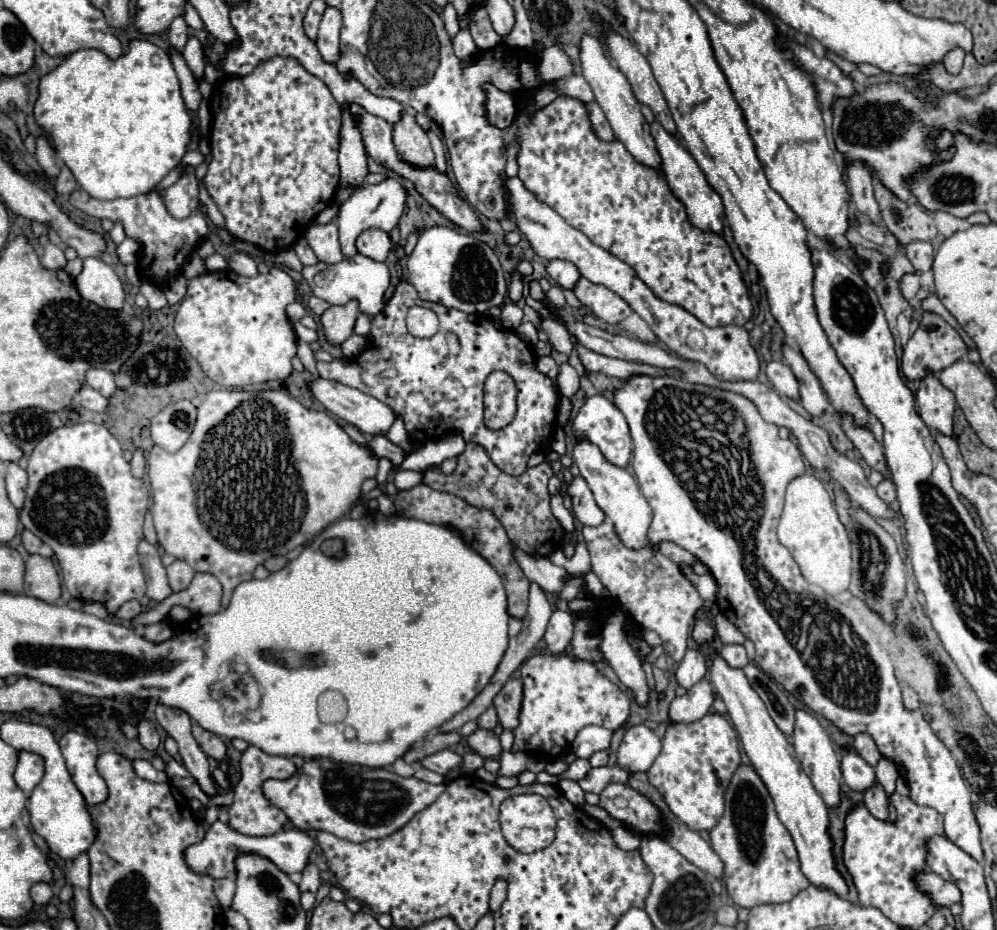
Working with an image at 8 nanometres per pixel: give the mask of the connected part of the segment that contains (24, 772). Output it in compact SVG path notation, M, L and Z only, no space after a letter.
M20 752L20 760L18 760L18 766L16 766L16 772L14 772L16 784L26 794L30 794L36 788L36 784L42 780L42 776L44 776L42 756L32 754L32 752Z

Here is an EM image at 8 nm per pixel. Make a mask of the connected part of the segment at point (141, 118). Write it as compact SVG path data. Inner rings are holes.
M140 38L130 40L128 50L118 58L108 58L100 50L78 50L70 54L56 70L40 80L34 116L52 140L56 154L72 170L78 186L98 200L132 198L156 188L182 162L192 132L192 116L182 100L168 52Z

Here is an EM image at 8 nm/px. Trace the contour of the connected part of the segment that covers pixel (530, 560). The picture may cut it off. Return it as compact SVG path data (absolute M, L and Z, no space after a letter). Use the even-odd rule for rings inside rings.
M518 548L514 554L518 556L518 564L524 570L528 580L536 582L548 594L560 594L560 590L564 588L566 578L568 578L568 572L564 568L550 564L548 558L526 556L526 552L522 552Z

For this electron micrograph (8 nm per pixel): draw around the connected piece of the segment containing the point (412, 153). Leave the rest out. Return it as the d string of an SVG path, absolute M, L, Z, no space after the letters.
M406 110L402 120L392 130L394 146L398 156L416 168L430 168L434 166L434 152L426 132L416 124L414 112Z

